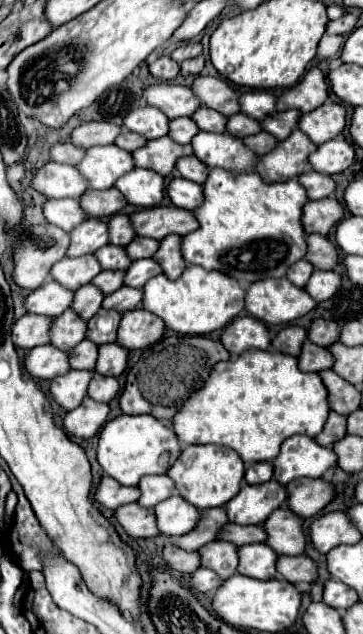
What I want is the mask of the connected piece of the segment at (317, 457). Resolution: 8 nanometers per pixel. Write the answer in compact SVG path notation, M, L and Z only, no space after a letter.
M293 435L283 441L281 451L271 465L275 469L275 479L281 481L281 485L287 485L299 477L317 479L335 463L337 455L333 449L317 445L315 439L307 435Z

